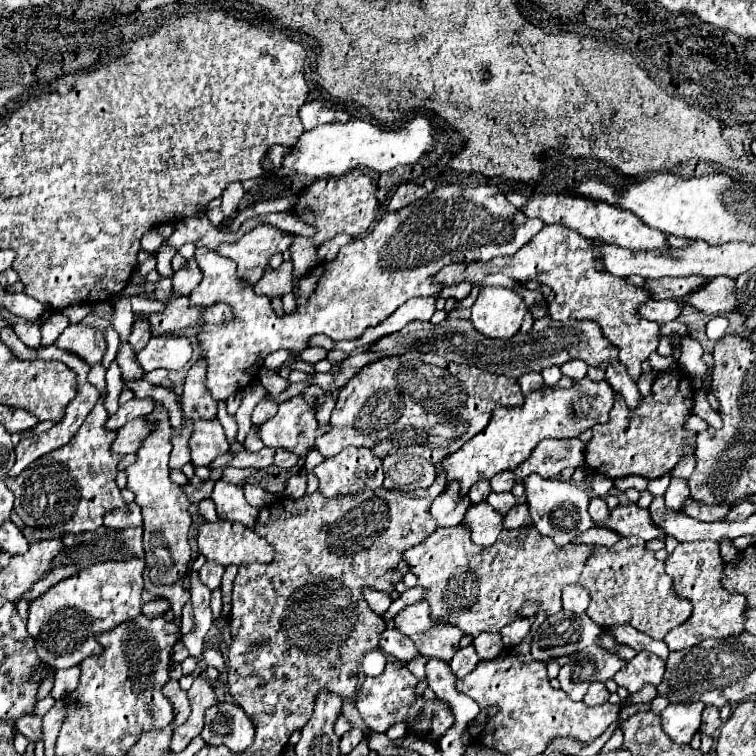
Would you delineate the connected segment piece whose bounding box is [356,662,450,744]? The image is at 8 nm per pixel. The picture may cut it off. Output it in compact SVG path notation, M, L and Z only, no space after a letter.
M388 662L384 672L376 678L366 676L360 686L356 708L364 720L364 724L374 732L386 732L390 726L398 722L406 722L408 734L418 740L438 744L438 740L446 734L448 726L448 706L438 699L424 700L414 692L414 674L400 662Z

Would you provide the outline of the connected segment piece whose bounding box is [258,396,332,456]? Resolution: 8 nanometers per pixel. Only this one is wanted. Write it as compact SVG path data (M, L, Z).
M292 398L278 406L278 414L258 426L260 438L268 448L284 448L298 456L306 456L314 448L314 440L332 426L318 426L316 410L302 398Z

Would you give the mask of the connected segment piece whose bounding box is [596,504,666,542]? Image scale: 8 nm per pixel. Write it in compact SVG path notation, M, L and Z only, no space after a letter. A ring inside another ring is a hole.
M618 504L610 510L608 518L604 518L600 524L602 528L614 530L618 536L640 536L642 540L650 542L654 538L666 538L662 530L652 526L650 512L640 508L638 504Z

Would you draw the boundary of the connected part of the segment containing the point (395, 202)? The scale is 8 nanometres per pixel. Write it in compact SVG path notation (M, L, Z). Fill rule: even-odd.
M412 182L400 184L398 190L396 190L396 194L390 198L388 210L400 210L400 208L412 204L412 202L418 200L418 198L424 198L426 194L428 194L428 192L426 192L420 184L412 184Z

